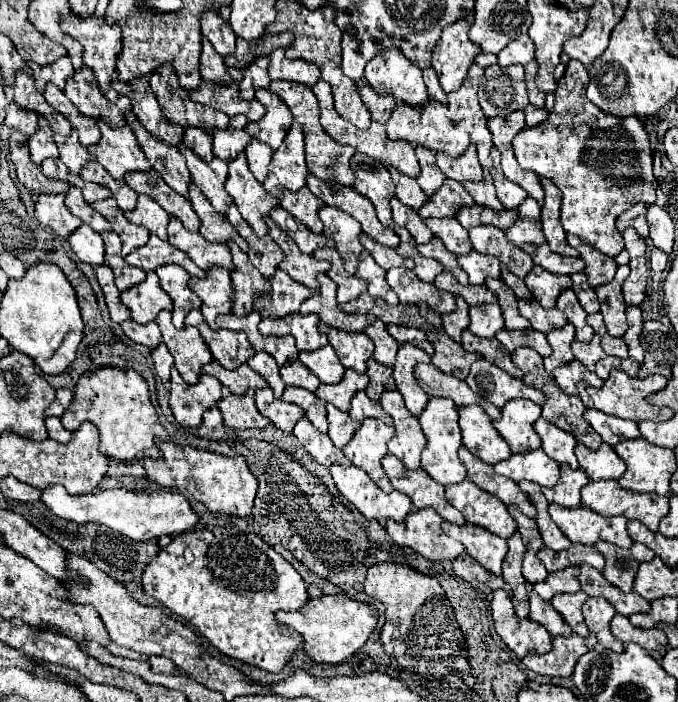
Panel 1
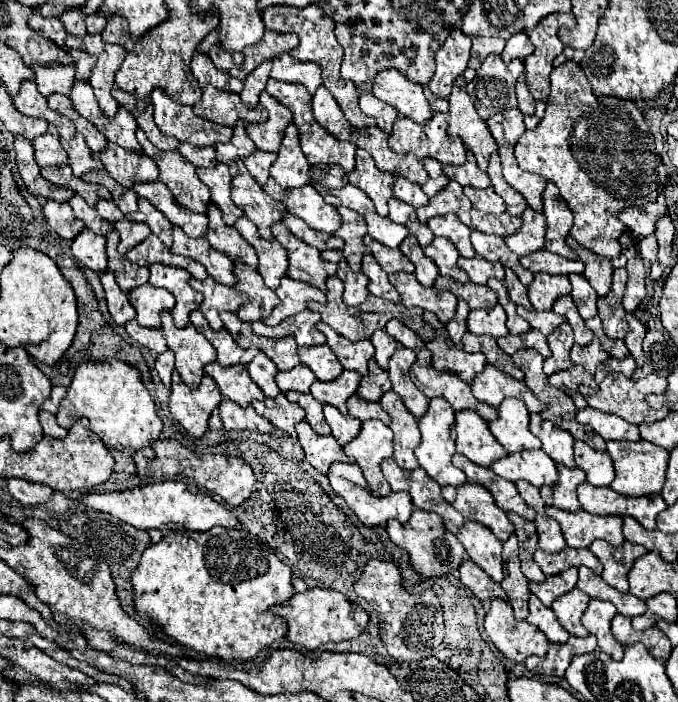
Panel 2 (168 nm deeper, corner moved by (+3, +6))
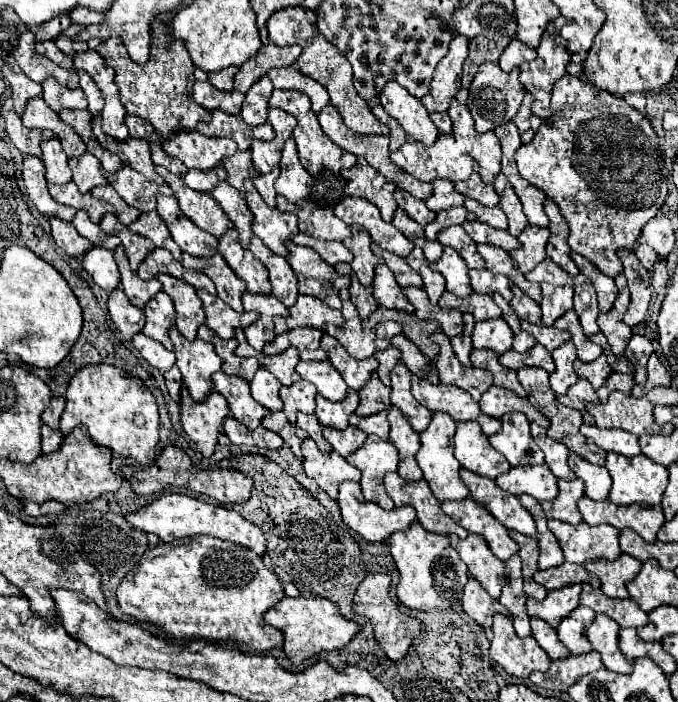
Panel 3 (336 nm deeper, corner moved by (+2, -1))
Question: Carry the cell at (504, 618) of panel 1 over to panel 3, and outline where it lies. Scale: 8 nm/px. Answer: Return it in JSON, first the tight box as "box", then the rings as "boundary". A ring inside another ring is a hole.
{"box":[491,613,551,677],"boundary":[[[497,613],[493,617],[491,657],[513,677],[529,677],[531,671],[547,671],[551,665],[549,655],[539,647],[533,637],[519,637],[509,617]]]}

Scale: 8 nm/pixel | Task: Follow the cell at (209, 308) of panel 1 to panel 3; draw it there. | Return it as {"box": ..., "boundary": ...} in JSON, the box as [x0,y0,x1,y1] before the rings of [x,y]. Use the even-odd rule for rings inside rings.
{"box":[201,293,257,339],"boundary":[[[201,293],[201,301],[203,301],[203,309],[205,309],[205,325],[209,329],[213,329],[221,339],[231,339],[235,335],[235,329],[241,327],[249,327],[255,319],[257,313],[255,311],[245,311],[245,313],[237,313],[231,307],[225,307],[225,303],[221,303],[221,299],[209,295],[209,293]]]}

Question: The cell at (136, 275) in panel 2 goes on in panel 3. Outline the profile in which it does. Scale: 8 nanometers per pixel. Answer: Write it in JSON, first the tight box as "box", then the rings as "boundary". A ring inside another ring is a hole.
{"box":[115,245,161,309],"boundary":[[[121,245],[115,249],[115,261],[117,261],[119,273],[121,273],[121,289],[125,291],[125,295],[129,297],[129,301],[133,305],[143,309],[143,305],[161,289],[161,283],[157,279],[143,281],[135,271],[131,271],[129,261],[127,261]]]}

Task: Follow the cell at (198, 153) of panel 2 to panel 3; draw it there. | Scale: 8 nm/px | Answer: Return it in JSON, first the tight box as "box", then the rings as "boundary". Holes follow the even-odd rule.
{"box":[183,165,227,193],"boundary":[[[221,165],[213,167],[213,171],[187,171],[183,181],[185,185],[189,185],[191,189],[197,189],[197,191],[203,191],[203,193],[209,193],[219,181],[223,181],[227,177],[225,169]]]}

